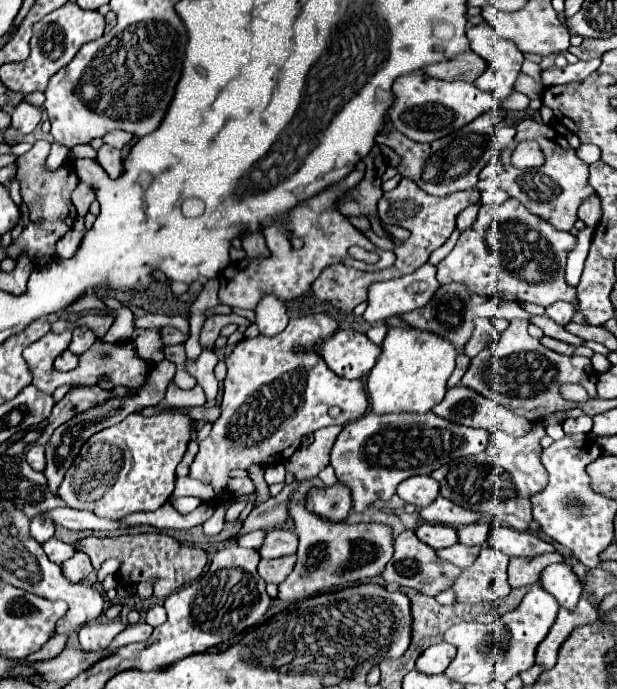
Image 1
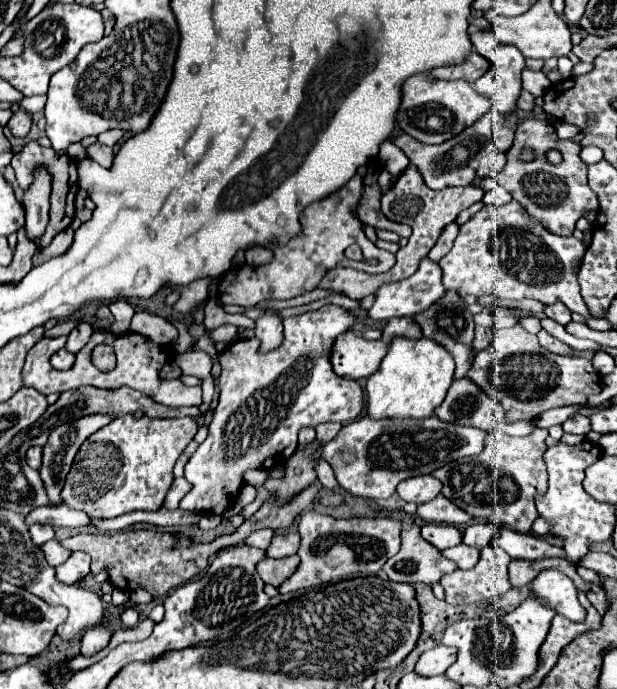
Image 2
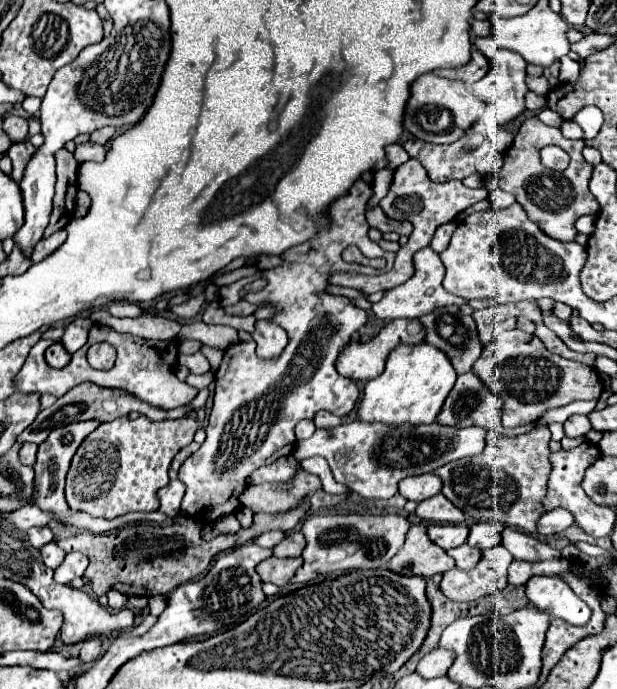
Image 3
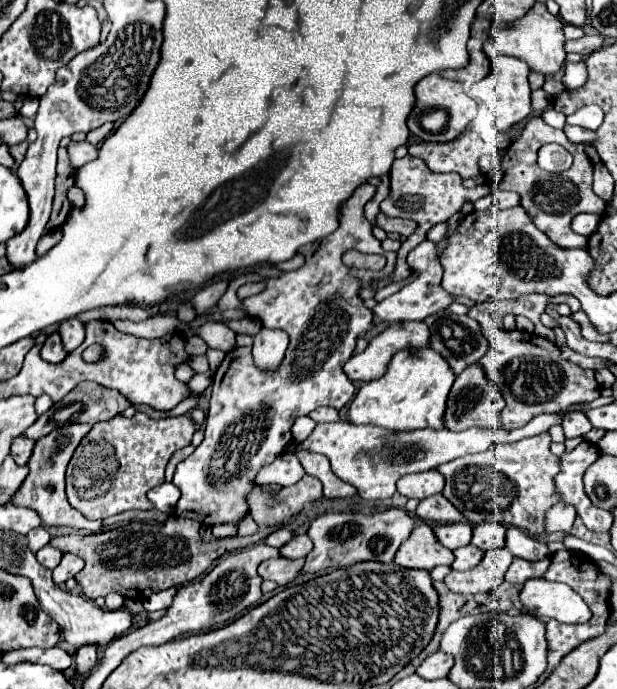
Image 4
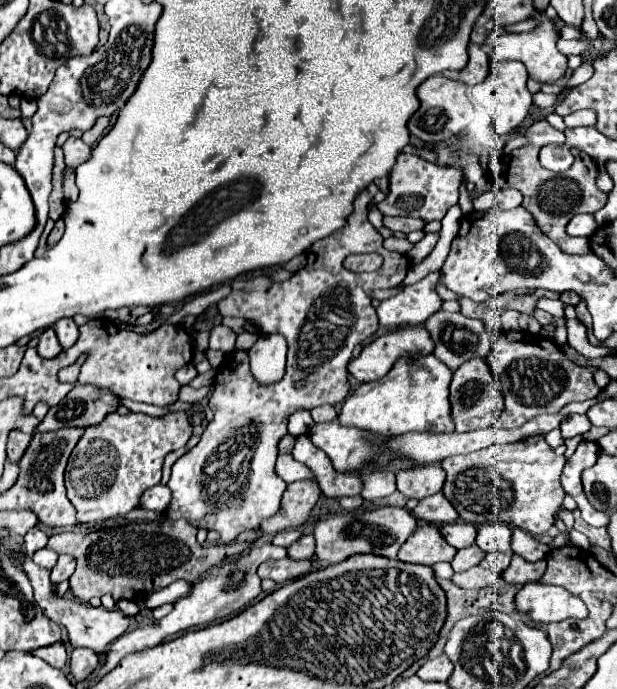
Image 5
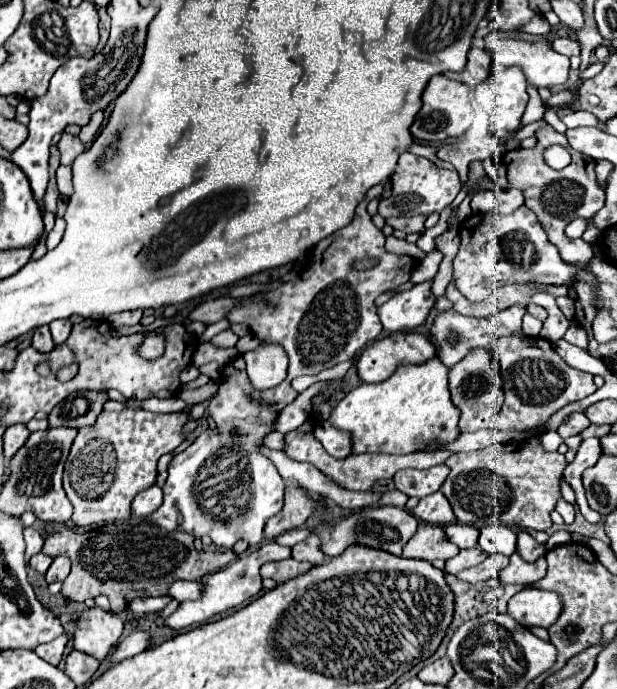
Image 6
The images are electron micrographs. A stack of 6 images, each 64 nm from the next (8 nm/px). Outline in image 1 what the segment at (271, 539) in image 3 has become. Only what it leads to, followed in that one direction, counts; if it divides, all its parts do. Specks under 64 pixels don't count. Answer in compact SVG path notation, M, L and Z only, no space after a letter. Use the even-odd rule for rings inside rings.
M254 530L254 532L246 534L246 536L242 536L238 540L238 544L244 546L244 548L260 548L260 544L264 542L264 536L266 536L264 530Z

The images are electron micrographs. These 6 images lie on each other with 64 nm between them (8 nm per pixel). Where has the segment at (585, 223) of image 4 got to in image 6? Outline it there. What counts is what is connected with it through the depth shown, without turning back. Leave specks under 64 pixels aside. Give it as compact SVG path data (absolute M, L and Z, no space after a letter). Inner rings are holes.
M584 218L572 220L572 222L566 226L566 236L568 236L568 238L580 238L580 236L582 236L582 232L584 232L586 222L588 222L588 220L584 220Z

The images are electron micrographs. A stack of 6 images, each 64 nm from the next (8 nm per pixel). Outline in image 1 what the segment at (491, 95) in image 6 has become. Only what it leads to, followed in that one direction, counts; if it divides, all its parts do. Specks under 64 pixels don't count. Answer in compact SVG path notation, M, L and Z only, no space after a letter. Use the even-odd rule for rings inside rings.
M488 24L472 26L466 36L470 40L472 52L482 56L488 64L486 72L474 82L474 86L492 92L496 102L502 104L514 92L514 82L520 74L524 54L514 42L496 36L496 30Z

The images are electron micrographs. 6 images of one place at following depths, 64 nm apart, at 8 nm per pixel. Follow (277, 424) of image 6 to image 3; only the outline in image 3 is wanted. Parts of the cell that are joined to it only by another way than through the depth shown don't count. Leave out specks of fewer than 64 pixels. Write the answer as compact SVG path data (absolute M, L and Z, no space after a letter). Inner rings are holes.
M300 420L300 424L296 424L296 438L298 440L304 440L304 438L310 438L314 434L316 426L312 420Z

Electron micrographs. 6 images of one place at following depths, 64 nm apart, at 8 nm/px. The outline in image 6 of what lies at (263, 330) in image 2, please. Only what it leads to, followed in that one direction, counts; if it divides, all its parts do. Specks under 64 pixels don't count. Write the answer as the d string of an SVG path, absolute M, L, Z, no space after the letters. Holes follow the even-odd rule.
M278 344L258 346L252 352L244 352L242 358L246 362L246 372L252 388L260 392L278 386L286 378L288 358Z

